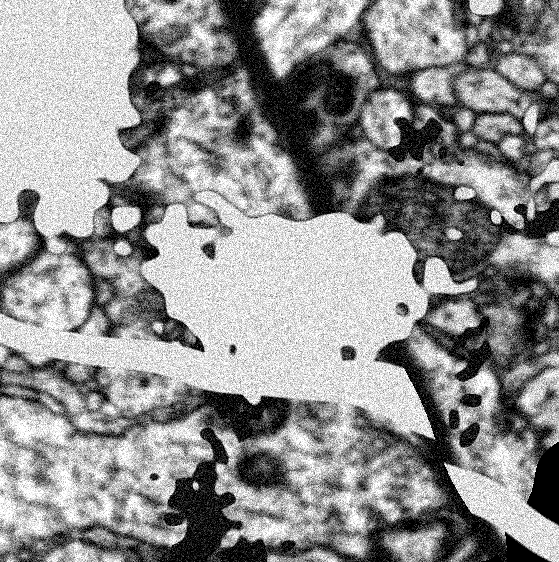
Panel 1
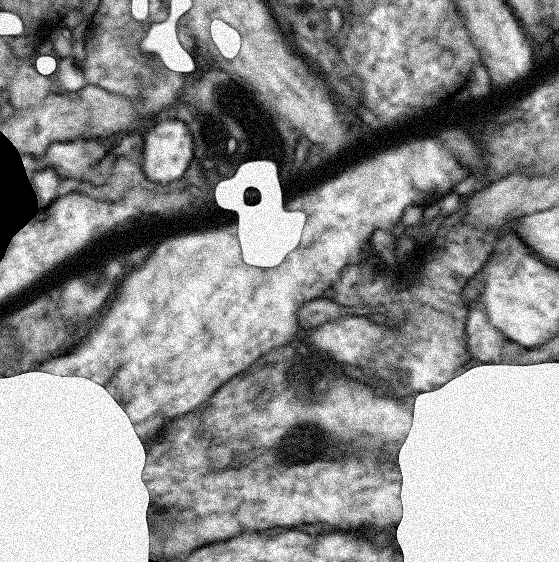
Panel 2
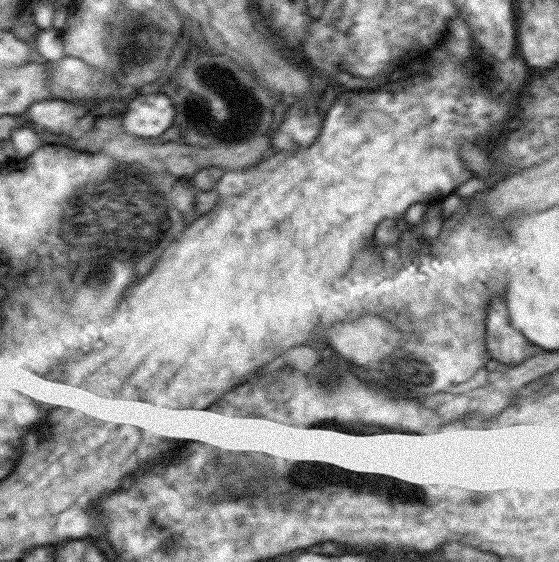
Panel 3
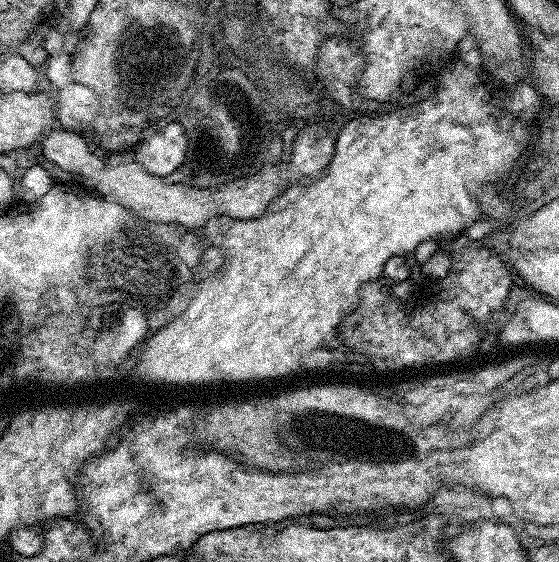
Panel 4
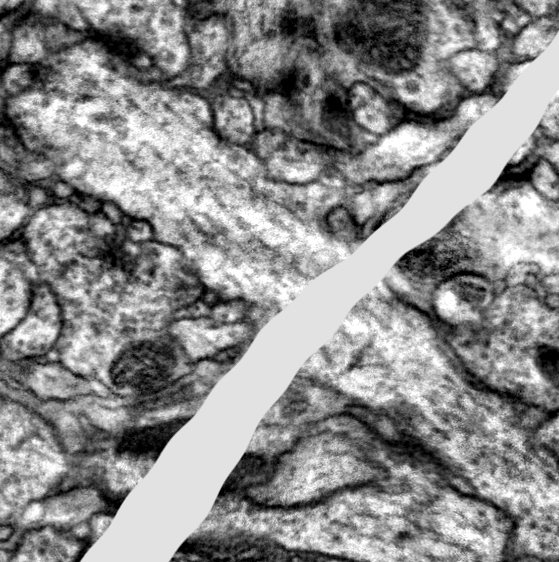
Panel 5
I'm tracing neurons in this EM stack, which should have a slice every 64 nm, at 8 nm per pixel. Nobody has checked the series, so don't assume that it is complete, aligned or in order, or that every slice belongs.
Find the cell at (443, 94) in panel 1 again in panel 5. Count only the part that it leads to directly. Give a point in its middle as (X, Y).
(476, 70)

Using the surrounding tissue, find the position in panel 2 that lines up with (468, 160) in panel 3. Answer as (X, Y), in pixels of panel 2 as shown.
(465, 154)

